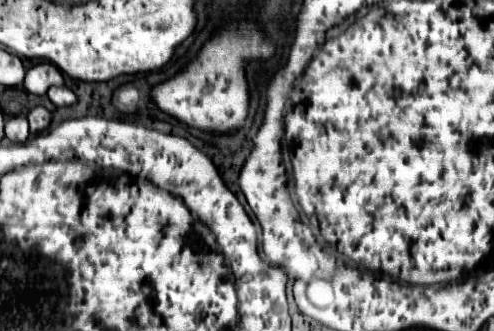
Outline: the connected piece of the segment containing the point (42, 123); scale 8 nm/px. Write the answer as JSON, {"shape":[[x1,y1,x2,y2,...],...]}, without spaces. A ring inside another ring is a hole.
{"shape":[[35,107,29,111,29,125,31,125,33,135,47,129,49,123,51,123,51,113,45,107]]}

